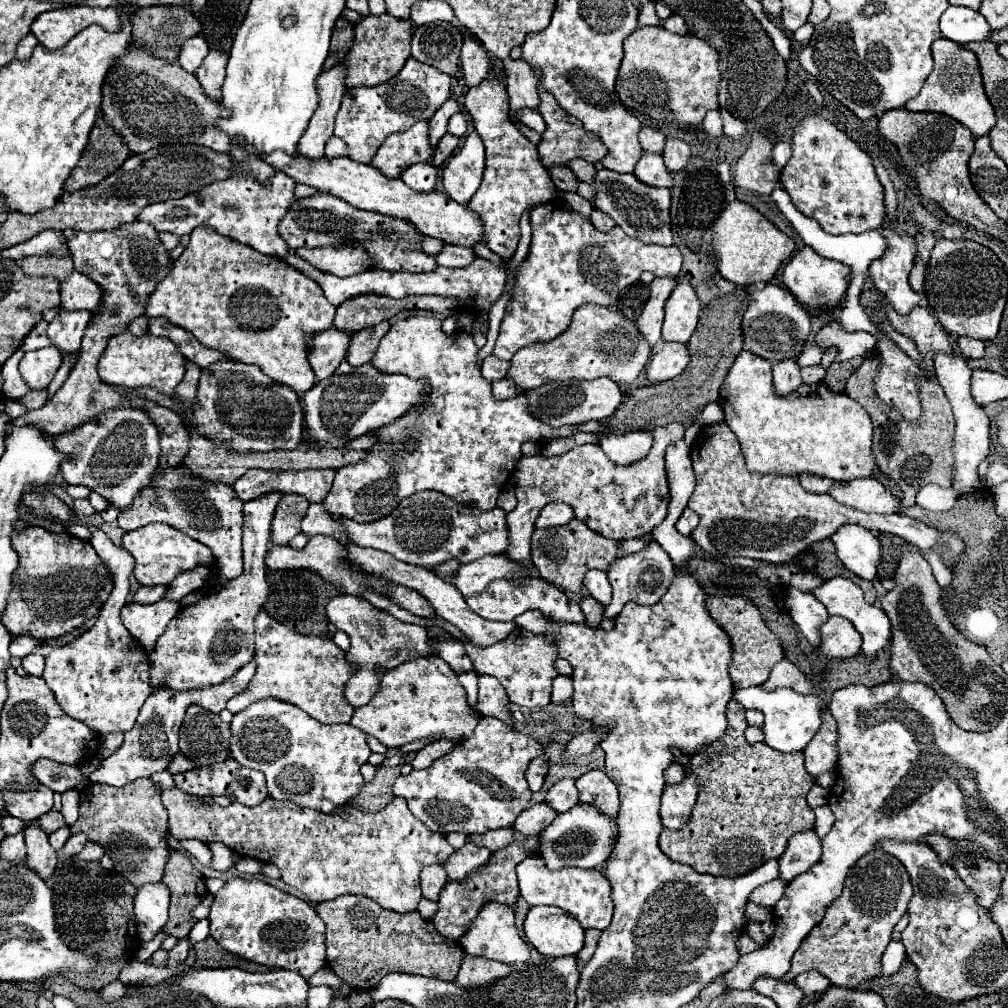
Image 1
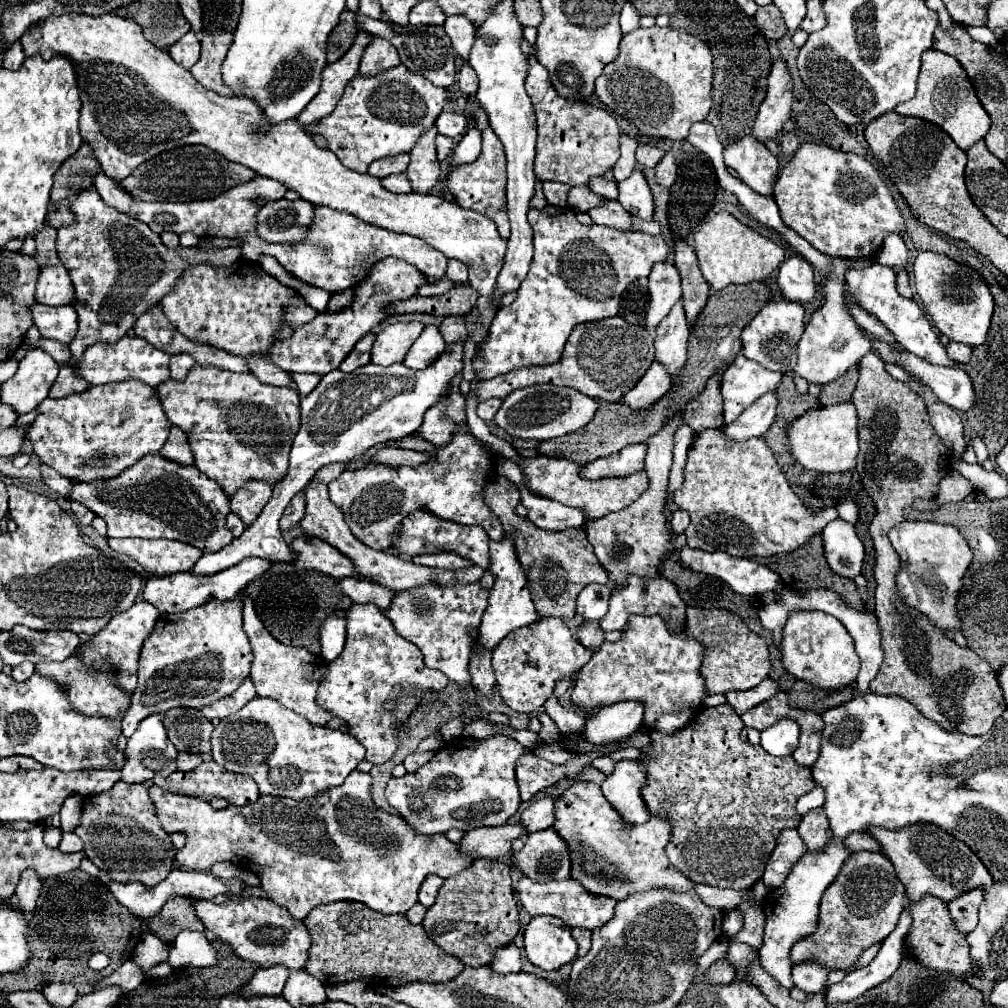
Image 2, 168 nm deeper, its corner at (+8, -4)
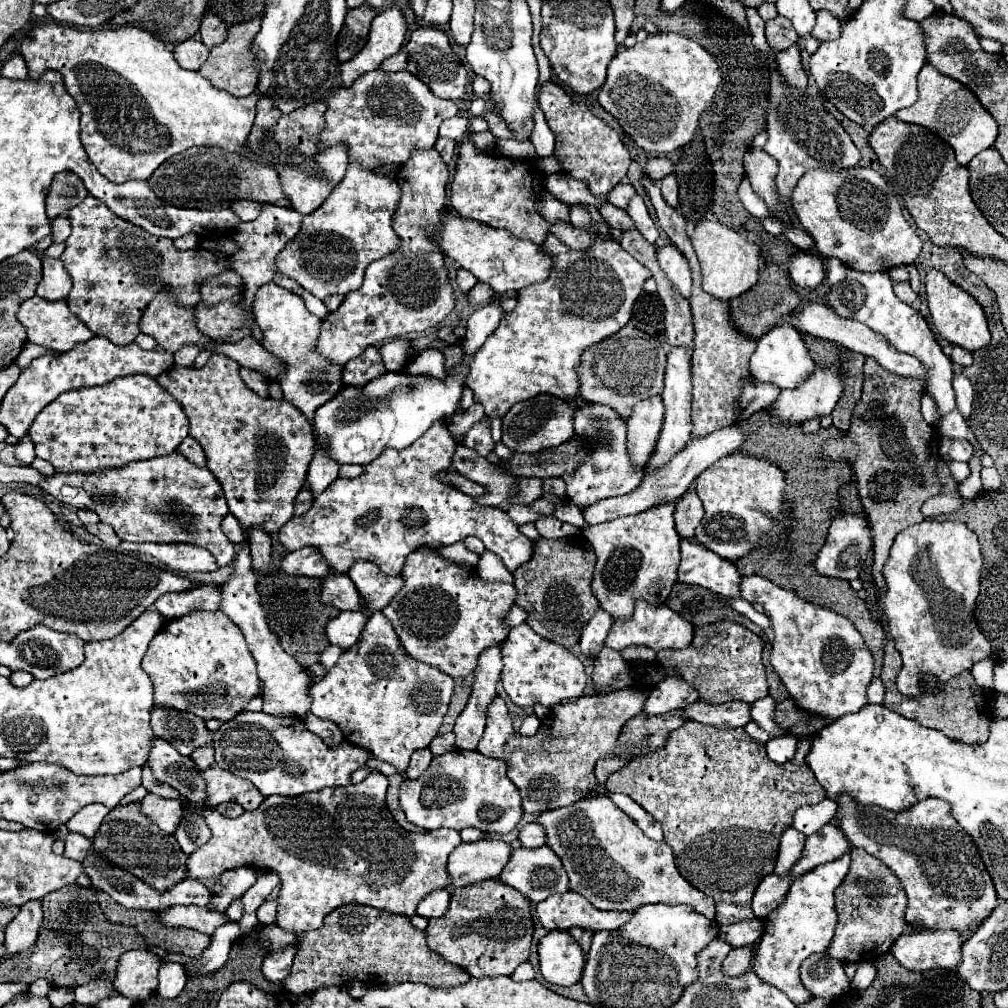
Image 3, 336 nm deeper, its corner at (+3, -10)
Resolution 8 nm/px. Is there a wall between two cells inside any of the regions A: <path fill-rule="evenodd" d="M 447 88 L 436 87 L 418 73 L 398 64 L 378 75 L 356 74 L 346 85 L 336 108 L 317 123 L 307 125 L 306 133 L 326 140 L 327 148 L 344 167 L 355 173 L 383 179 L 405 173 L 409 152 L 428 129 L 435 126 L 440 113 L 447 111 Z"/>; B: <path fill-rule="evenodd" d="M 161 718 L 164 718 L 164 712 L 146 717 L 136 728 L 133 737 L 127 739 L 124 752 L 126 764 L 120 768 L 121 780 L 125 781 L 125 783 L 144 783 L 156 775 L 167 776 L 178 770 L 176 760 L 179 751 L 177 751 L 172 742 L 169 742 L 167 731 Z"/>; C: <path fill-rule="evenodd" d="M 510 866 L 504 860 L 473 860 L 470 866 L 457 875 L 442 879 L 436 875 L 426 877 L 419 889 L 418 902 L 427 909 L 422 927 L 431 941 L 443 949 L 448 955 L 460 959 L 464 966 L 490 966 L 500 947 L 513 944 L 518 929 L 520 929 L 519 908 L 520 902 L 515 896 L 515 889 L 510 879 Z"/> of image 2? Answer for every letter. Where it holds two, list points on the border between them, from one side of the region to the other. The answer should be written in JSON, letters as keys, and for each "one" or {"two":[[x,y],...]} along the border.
{"A":{"two":[[408,153],[402,152],[377,158],[367,167],[367,171]]},"B":"one","C":{"two":[[444,880],[435,901],[427,910]]}}

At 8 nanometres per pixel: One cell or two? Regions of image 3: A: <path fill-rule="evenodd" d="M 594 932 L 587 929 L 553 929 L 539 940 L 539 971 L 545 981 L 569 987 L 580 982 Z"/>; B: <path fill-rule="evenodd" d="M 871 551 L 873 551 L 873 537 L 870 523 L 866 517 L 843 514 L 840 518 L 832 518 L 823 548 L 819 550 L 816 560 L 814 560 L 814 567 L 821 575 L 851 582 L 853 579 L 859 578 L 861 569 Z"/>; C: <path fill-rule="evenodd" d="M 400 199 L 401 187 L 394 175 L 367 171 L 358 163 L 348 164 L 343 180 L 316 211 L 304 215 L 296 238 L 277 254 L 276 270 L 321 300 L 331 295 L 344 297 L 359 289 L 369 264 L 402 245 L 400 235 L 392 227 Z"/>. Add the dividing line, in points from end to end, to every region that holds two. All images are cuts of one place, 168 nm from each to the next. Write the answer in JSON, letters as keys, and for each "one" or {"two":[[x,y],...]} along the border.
{"A":{"two":[[568,930],[567,932],[585,954]]},"B":"one","C":"one"}

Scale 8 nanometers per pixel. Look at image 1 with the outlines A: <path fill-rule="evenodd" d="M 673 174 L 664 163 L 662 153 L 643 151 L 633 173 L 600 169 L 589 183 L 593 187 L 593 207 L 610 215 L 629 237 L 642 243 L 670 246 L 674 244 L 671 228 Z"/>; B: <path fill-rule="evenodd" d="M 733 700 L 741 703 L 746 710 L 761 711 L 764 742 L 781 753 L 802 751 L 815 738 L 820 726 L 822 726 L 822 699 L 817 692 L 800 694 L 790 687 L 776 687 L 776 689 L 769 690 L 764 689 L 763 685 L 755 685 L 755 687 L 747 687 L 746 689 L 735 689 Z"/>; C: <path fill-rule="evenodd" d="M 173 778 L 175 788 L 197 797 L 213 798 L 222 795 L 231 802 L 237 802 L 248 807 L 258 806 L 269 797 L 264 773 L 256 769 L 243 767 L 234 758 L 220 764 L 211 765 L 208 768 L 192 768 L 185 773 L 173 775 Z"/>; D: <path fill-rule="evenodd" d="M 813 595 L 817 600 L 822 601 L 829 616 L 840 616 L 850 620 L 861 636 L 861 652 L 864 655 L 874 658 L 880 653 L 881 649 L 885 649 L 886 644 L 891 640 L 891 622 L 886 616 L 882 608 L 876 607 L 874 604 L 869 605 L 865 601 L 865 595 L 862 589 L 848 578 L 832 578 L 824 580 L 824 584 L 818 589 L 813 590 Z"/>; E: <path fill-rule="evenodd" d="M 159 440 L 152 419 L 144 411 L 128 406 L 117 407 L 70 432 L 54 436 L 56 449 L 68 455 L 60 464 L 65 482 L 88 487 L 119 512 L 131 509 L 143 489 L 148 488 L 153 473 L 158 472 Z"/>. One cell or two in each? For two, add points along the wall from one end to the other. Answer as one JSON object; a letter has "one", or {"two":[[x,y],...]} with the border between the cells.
{"A":{"two":[[632,175],[645,183],[668,186],[670,188]]},"B":"one","C":"one","D":"one","E":"one"}

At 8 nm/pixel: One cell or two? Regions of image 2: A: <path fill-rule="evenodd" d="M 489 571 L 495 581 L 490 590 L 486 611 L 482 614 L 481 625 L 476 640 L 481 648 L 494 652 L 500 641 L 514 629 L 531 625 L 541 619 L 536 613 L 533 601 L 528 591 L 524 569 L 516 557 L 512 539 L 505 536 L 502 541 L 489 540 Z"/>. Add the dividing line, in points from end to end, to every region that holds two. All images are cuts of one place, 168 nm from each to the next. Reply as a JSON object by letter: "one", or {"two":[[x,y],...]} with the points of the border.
{"A":"one"}

